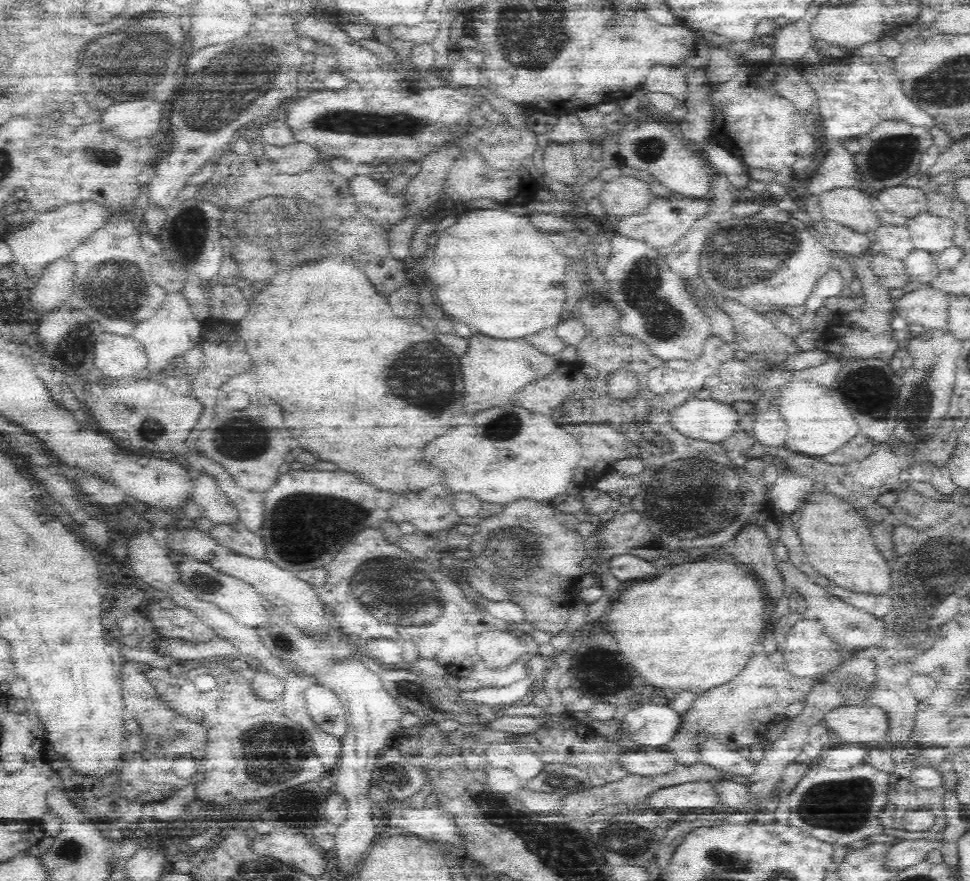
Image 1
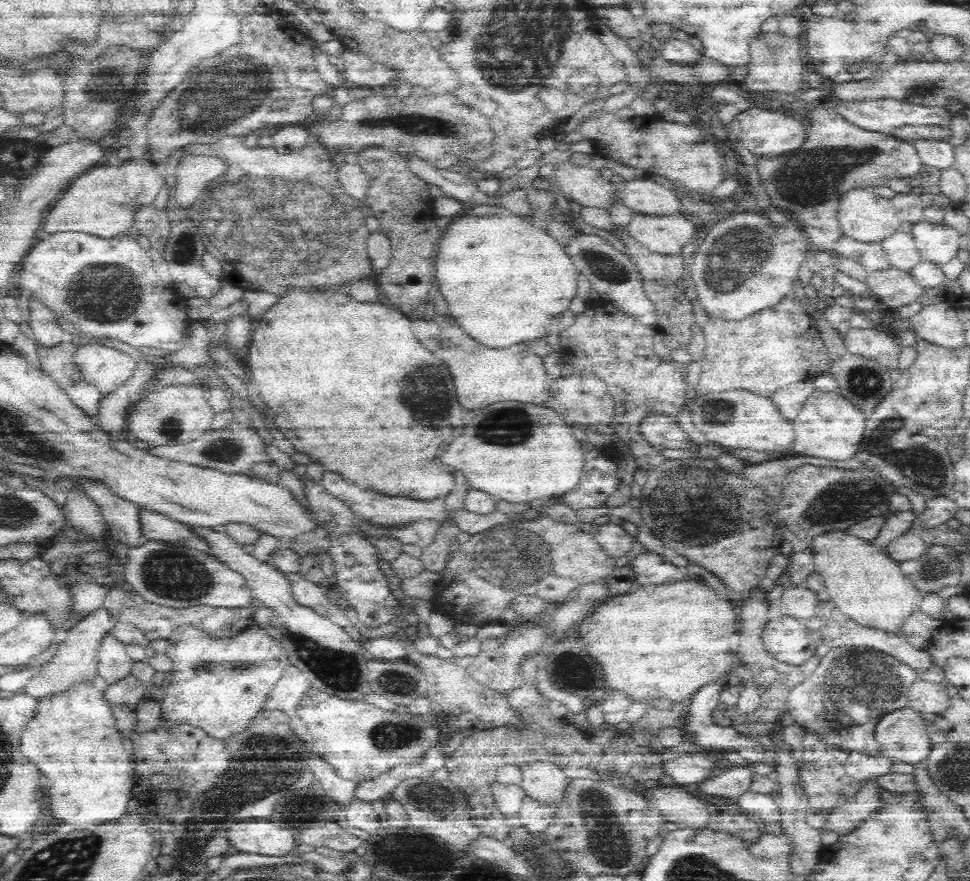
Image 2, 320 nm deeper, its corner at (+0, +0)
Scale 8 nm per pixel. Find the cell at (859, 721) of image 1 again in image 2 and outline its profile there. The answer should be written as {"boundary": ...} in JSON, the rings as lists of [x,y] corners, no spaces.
{"boundary":[[[908,706],[885,714],[871,731],[880,755],[909,765],[924,762],[931,751],[930,736],[926,720]]]}

